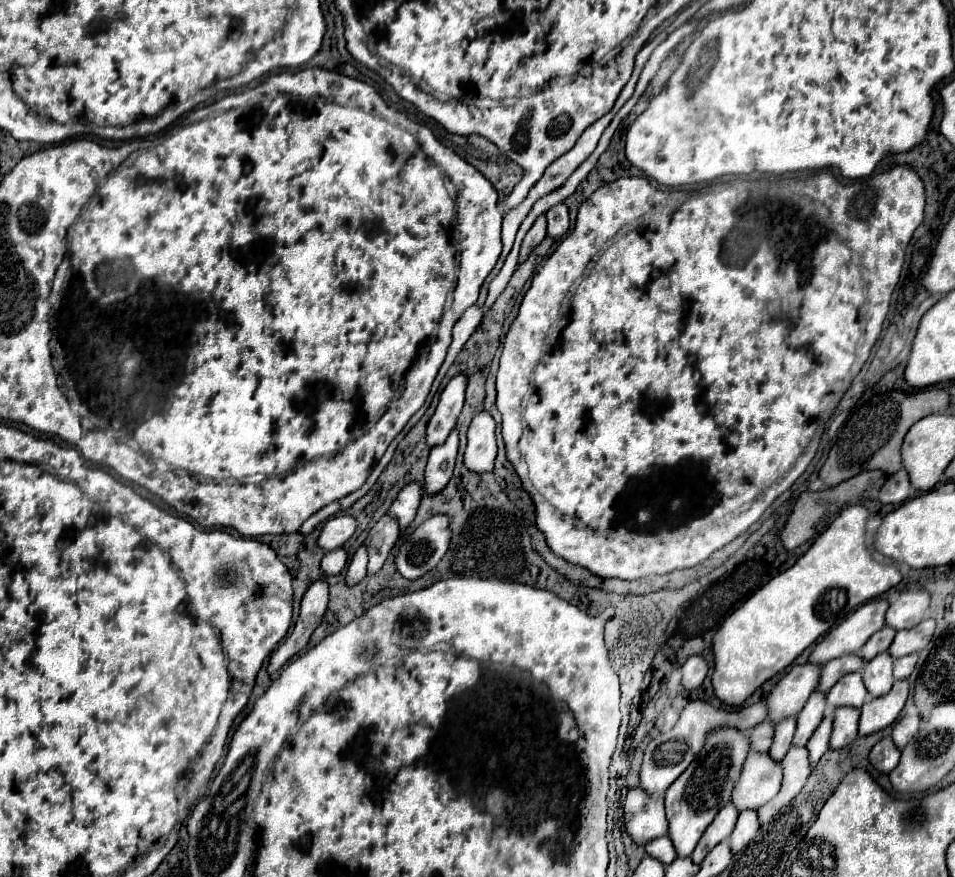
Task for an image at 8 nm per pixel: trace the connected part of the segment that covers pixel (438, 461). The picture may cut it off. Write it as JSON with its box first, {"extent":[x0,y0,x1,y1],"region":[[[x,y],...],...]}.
{"extent":[423,430,459,496],"region":[[[453,430],[443,446],[435,446],[431,450],[431,456],[429,456],[429,462],[425,468],[423,494],[435,496],[447,486],[447,482],[451,480],[451,474],[453,474],[457,446],[459,446],[459,436],[457,436],[457,430]]]}

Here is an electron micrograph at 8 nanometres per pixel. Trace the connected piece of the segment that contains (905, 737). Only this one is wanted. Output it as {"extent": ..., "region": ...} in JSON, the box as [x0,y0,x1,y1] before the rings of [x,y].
{"extent":[893,716,919,750],"region":[[[901,716],[893,726],[893,742],[899,750],[907,746],[907,742],[917,734],[919,730],[919,716]]]}

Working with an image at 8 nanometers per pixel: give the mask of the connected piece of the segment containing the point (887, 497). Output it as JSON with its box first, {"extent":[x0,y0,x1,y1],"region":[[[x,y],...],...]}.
{"extent":[879,468,911,504],"region":[[[903,468],[903,470],[899,470],[887,478],[887,482],[883,484],[883,488],[879,492],[879,502],[901,504],[909,498],[909,492],[911,492],[911,482],[909,482],[907,470]]]}

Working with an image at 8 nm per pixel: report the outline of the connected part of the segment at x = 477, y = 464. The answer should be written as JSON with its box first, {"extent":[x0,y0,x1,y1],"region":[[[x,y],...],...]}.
{"extent":[465,412,497,474],"region":[[[481,412],[473,418],[467,430],[467,448],[465,448],[465,468],[477,474],[491,472],[493,460],[497,456],[495,442],[495,420],[489,412]]]}

